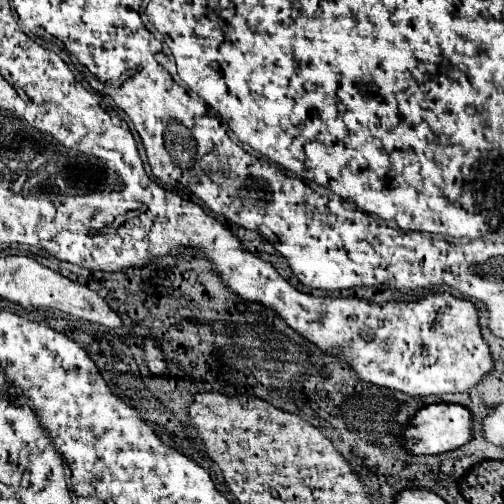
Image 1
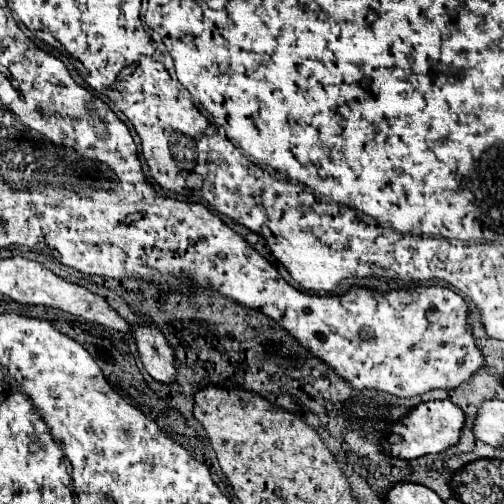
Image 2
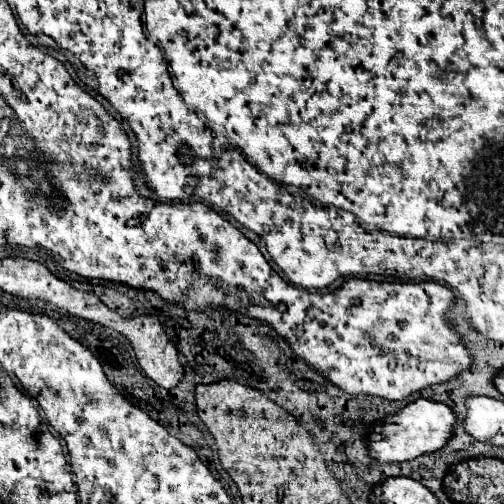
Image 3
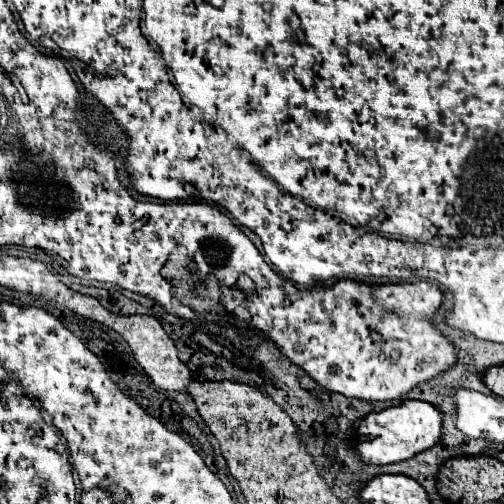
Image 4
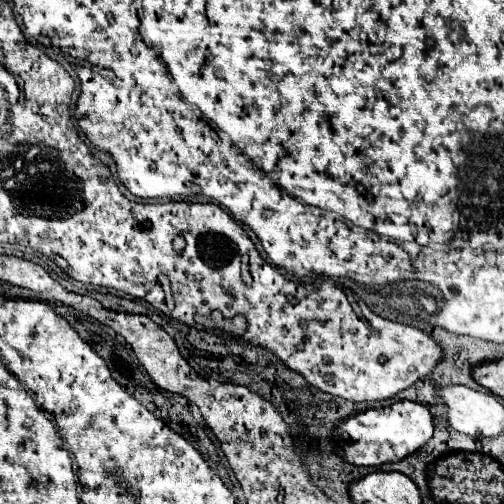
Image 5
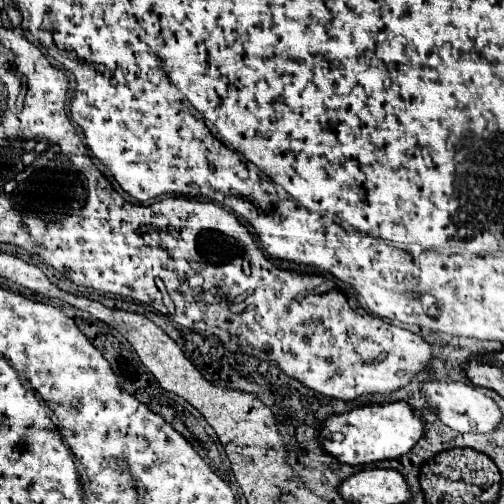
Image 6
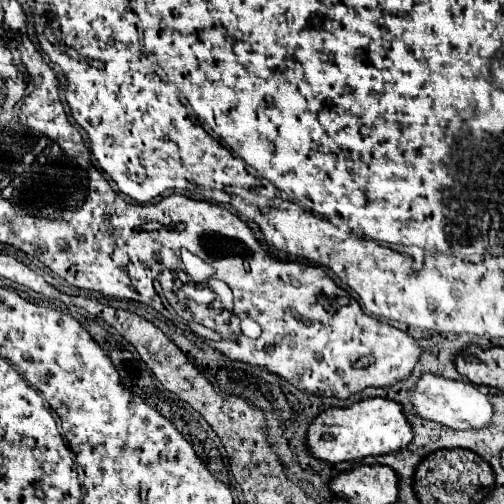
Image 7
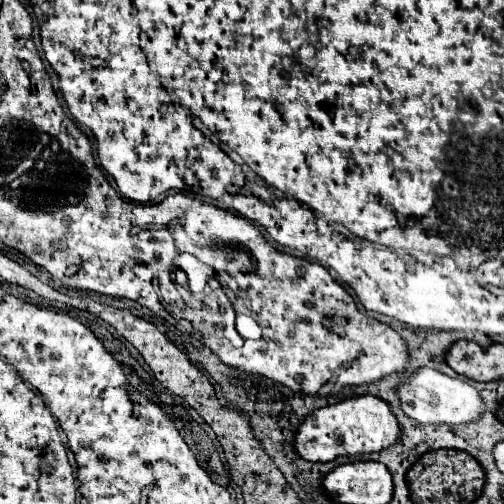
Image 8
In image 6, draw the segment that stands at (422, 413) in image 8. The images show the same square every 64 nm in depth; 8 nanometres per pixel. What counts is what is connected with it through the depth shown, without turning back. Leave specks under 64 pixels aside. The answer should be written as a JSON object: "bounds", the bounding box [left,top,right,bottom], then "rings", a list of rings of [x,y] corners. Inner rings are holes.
{"bounds":[422,380,502,432],"rings":[[[430,380],[422,384],[422,394],[426,404],[436,412],[436,416],[456,432],[490,432],[492,428],[500,426],[502,412],[498,404],[490,396],[478,392],[478,388],[474,388],[472,384]]]}

